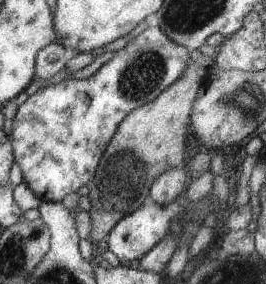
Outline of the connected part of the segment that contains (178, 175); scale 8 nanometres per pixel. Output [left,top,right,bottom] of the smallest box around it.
[149,168,188,205]

